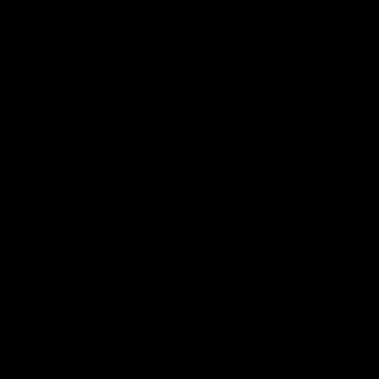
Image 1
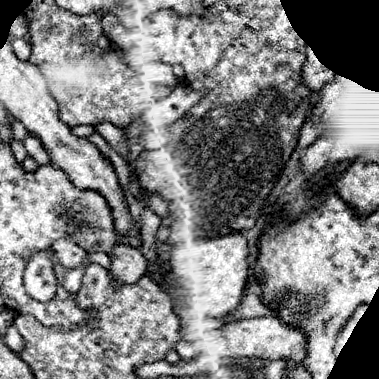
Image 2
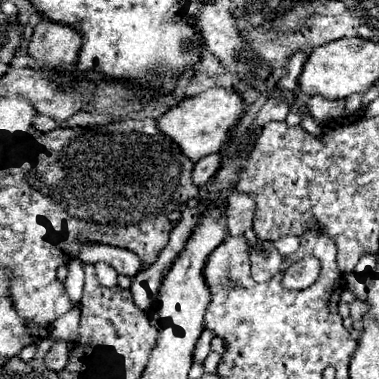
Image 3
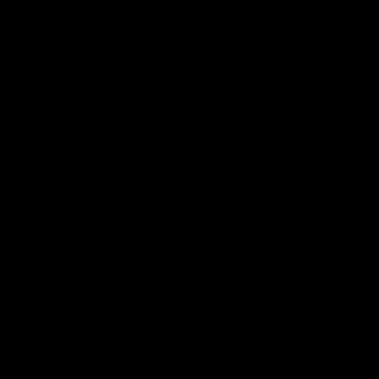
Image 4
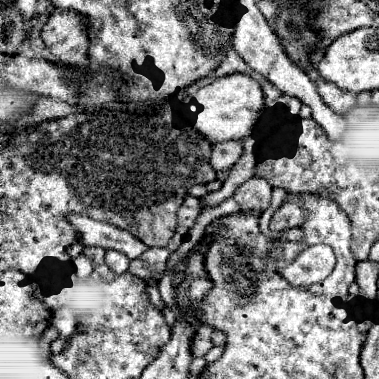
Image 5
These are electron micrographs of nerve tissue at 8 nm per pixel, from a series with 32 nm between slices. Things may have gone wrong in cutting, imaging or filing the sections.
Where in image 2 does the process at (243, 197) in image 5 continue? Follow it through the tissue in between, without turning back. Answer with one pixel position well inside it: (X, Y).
(129, 264)

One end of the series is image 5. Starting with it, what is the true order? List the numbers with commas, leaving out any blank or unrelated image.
5, 2, 3

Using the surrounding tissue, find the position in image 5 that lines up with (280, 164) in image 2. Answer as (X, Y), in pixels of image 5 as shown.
(97, 116)

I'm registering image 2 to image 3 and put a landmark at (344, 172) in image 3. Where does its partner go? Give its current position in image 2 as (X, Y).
(99, 371)

